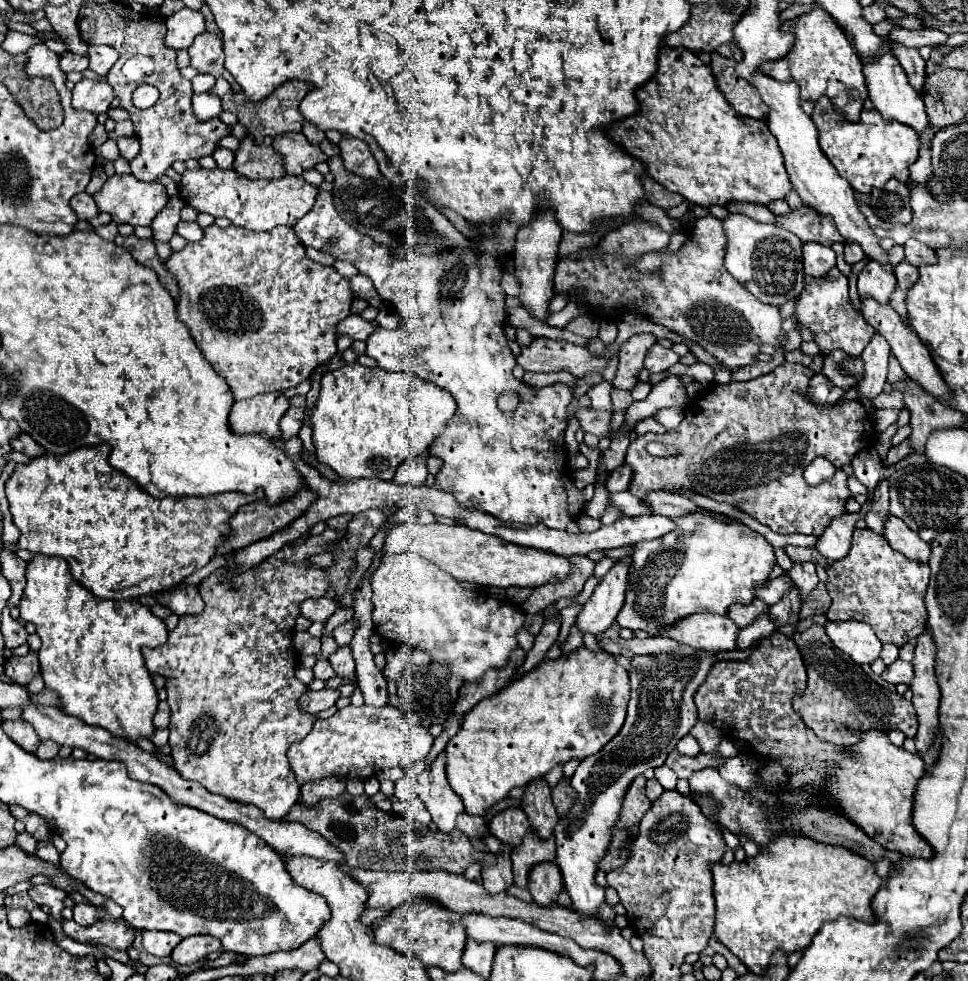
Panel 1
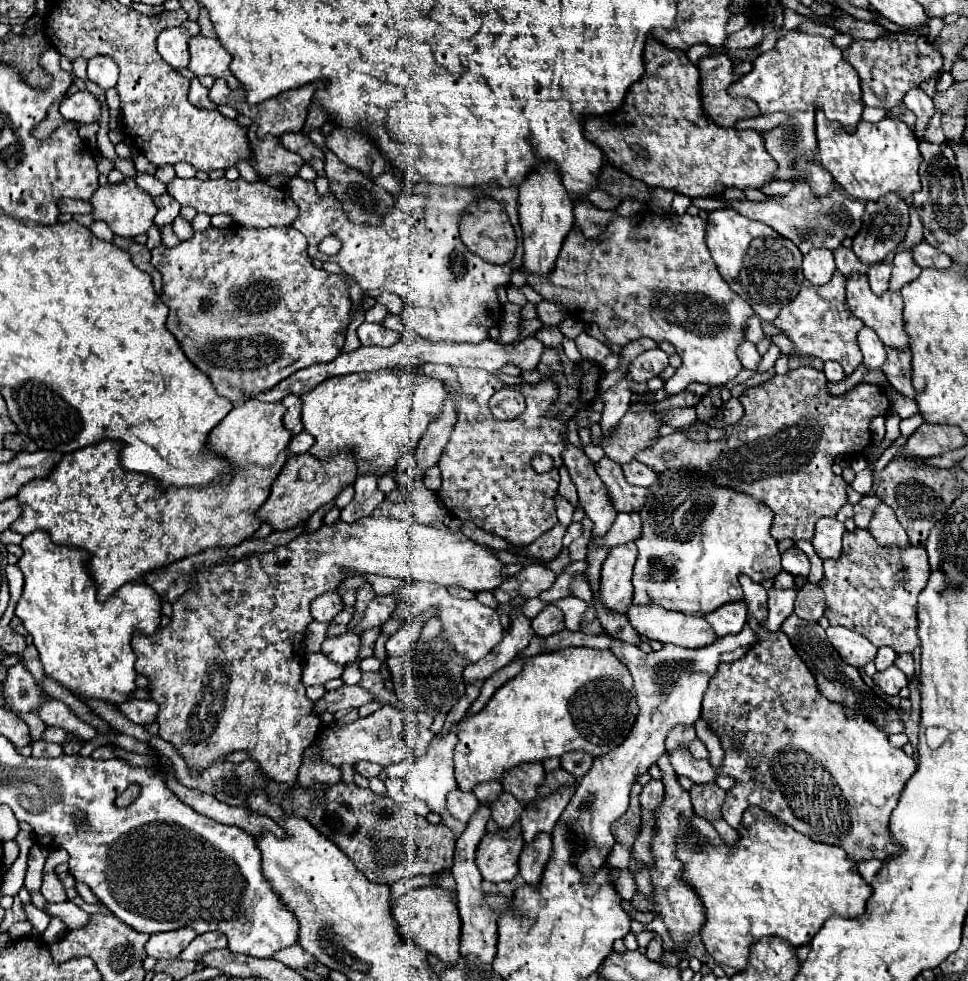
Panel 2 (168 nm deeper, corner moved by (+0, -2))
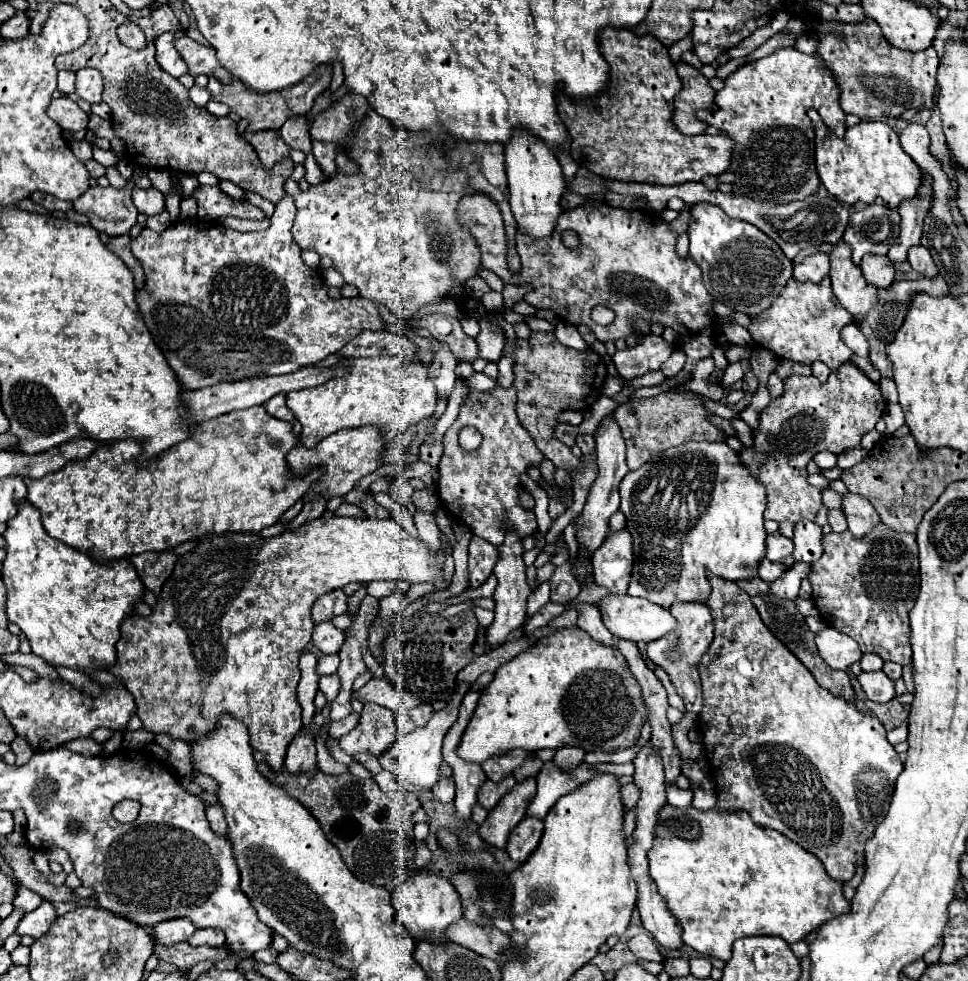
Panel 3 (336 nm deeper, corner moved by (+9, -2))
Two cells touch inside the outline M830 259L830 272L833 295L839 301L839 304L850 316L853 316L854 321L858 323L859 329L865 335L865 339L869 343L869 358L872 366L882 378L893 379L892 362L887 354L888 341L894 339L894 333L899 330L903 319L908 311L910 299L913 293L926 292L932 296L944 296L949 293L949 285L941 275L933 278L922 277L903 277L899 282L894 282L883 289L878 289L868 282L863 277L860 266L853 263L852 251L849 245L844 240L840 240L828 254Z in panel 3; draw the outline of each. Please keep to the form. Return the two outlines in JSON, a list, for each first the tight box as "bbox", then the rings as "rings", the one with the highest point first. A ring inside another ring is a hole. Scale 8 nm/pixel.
[{"bbox":[828,240,879,323],"rings":[[[840,240],[828,254],[833,295],[856,323],[874,310],[878,303],[879,289],[863,277],[860,266],[853,263],[852,251],[844,240]]]},{"bbox":[858,275,949,379],"rings":[[[941,275],[933,278],[922,277],[917,279],[916,277],[903,277],[899,282],[894,282],[878,291],[878,303],[874,310],[870,310],[867,316],[864,316],[863,321],[858,323],[859,329],[865,335],[865,339],[869,343],[869,358],[872,366],[879,373],[882,378],[893,379],[893,367],[892,362],[889,360],[887,354],[888,341],[894,339],[894,333],[899,330],[903,319],[908,311],[910,299],[913,293],[926,292],[932,296],[944,296],[949,293],[949,285]]]}]

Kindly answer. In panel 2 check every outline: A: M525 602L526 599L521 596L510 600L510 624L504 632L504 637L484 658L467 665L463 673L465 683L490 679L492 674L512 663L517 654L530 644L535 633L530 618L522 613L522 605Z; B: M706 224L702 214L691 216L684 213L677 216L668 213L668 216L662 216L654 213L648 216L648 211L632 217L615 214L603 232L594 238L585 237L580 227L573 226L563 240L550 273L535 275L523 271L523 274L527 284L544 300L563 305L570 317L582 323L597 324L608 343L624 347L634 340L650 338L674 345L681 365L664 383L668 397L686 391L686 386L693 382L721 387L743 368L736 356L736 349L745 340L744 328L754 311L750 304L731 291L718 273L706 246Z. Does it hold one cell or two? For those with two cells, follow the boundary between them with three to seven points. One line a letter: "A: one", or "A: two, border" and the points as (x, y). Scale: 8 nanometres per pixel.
A: one
B: one

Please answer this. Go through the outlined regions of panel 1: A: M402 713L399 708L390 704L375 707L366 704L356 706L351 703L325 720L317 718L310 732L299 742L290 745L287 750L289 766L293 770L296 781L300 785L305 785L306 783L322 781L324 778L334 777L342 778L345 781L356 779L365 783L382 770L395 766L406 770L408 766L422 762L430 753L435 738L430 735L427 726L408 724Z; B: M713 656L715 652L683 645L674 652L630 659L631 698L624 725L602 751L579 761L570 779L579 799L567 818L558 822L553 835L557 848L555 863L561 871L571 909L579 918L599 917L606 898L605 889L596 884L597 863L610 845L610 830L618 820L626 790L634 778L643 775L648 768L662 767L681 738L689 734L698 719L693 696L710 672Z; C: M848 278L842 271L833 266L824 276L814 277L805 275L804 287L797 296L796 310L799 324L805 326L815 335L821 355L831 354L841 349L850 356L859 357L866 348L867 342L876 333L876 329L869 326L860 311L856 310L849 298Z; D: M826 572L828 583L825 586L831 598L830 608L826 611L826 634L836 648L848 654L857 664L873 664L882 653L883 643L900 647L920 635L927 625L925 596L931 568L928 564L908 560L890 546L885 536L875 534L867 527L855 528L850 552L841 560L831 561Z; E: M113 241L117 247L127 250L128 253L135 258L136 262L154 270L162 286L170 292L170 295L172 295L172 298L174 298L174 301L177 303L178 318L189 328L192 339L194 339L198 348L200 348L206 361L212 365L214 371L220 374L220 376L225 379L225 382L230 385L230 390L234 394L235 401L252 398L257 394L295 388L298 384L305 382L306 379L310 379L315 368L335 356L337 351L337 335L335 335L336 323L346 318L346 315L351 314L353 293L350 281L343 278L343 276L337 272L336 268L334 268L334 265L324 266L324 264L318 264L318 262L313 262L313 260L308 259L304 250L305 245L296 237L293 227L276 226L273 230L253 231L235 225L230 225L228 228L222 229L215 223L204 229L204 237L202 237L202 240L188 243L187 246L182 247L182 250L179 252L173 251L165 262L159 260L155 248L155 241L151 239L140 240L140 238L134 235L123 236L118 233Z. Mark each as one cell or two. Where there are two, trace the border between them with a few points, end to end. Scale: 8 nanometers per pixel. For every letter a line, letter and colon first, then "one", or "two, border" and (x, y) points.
A: one
B: one
C: one
D: two, border (828, 621), (865, 621), (875, 635), (883, 642)
E: two, border (164, 262), (165, 267), (178, 284), (178, 303)

